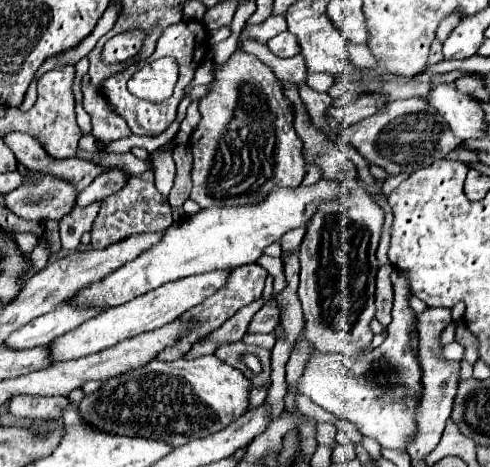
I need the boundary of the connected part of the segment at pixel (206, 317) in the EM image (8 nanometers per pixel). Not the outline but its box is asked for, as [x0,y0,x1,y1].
[158,263,268,361]

